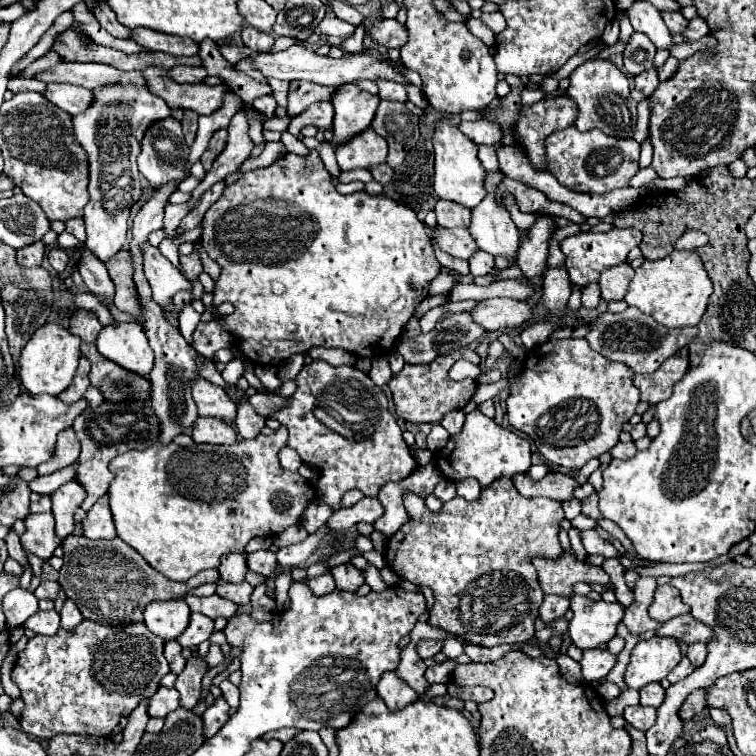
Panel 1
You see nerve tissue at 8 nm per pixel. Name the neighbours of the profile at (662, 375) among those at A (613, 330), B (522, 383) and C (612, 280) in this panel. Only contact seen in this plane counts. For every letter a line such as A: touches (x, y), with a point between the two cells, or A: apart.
A: touches (660, 364)
B: touches (636, 387)
C: apart

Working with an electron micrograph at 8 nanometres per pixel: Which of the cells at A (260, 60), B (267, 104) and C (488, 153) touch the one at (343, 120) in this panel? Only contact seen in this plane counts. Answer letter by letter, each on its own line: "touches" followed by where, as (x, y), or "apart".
A: touches (344, 83)
B: apart
C: apart

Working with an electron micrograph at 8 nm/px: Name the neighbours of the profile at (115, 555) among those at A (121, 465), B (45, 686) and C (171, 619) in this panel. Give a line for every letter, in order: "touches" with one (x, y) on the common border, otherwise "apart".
A: touches (157, 569)
B: touches (112, 625)
C: touches (157, 601)

